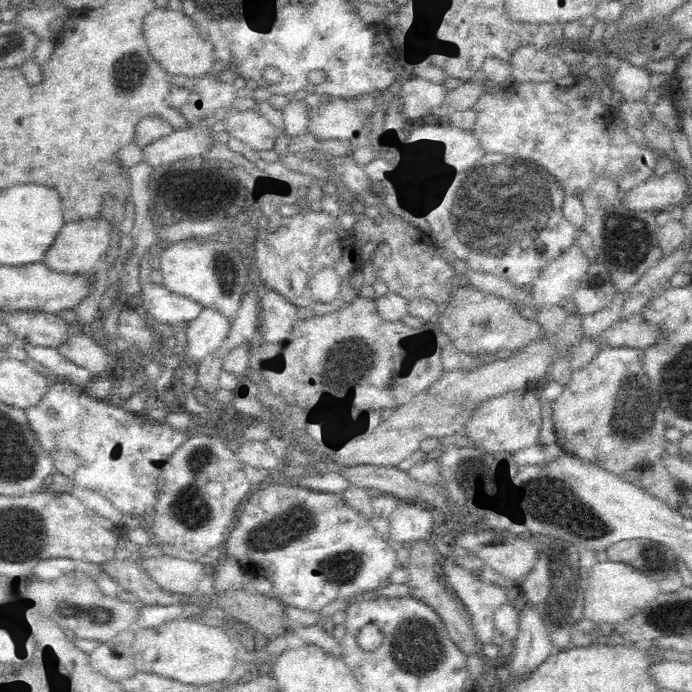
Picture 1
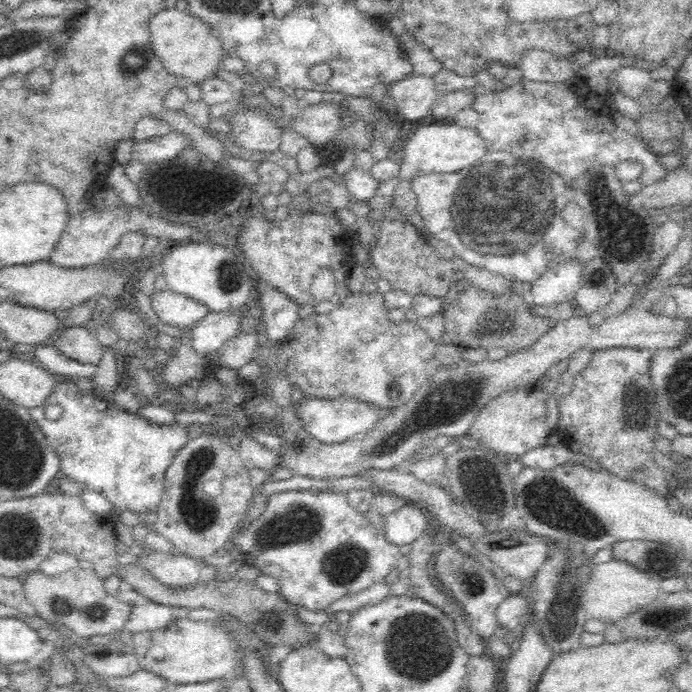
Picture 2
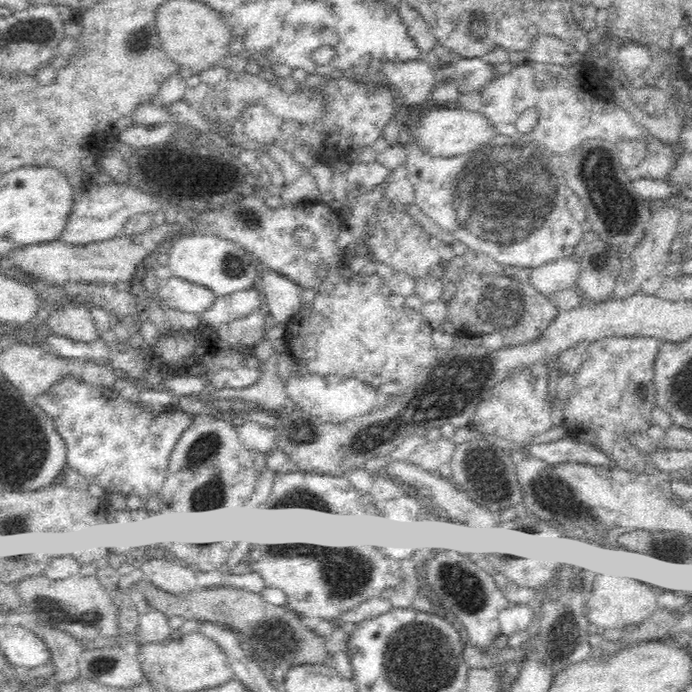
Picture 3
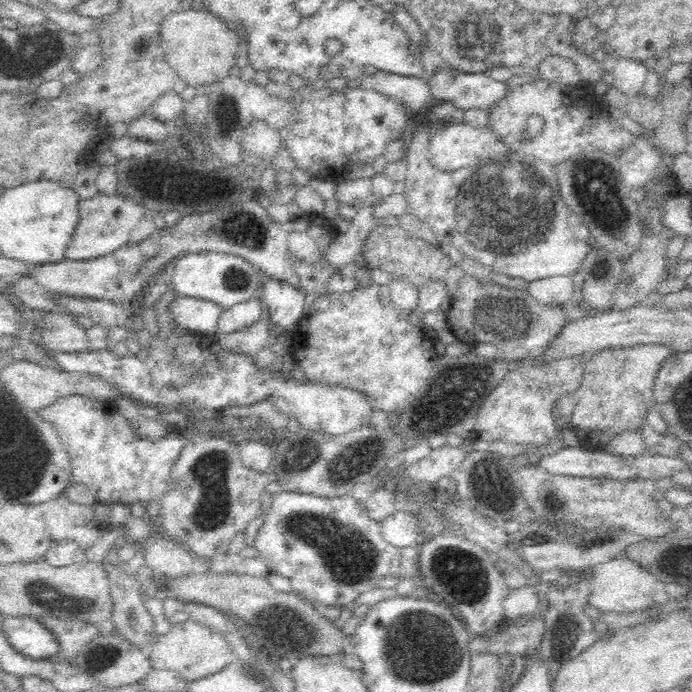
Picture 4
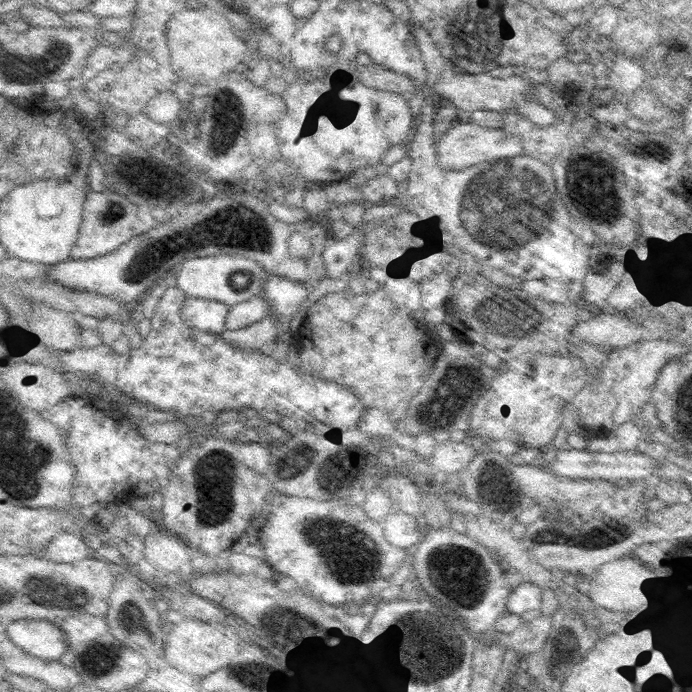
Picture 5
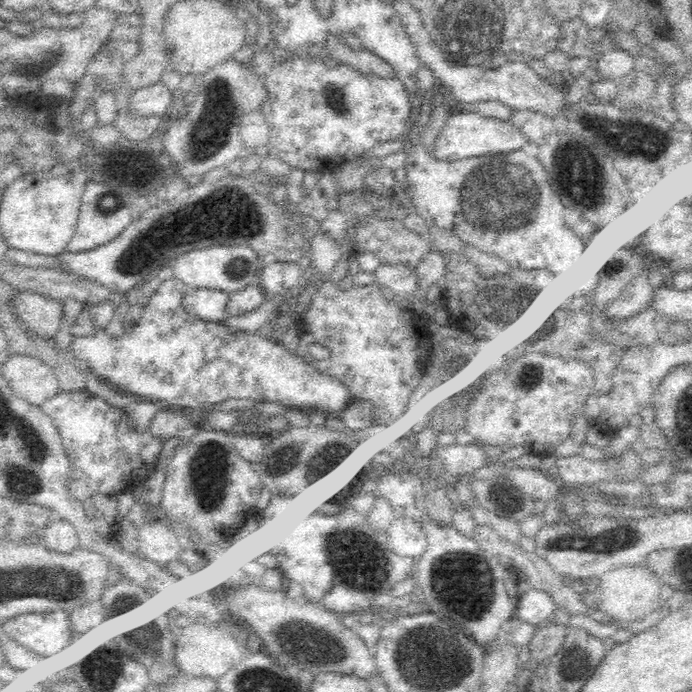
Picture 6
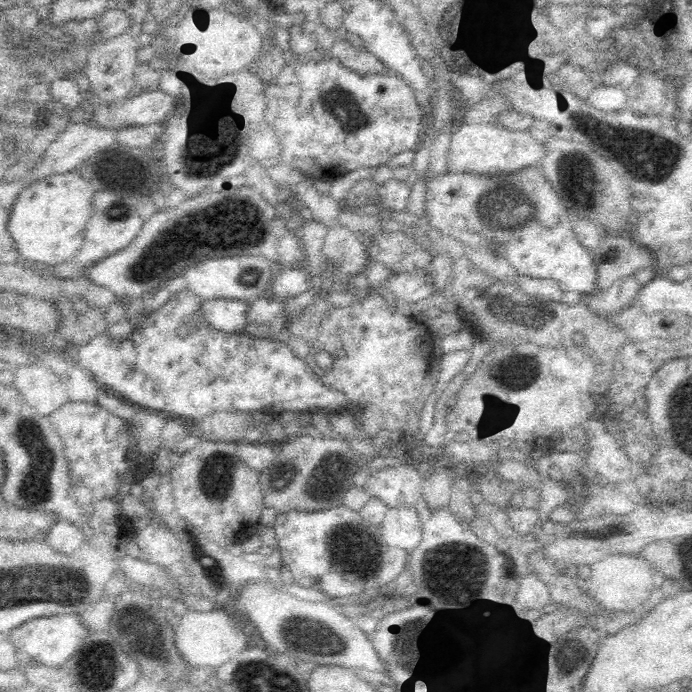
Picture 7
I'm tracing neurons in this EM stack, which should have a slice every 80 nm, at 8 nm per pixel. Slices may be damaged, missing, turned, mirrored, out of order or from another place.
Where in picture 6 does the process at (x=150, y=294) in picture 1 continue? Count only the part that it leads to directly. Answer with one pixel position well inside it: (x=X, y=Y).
(x=212, y=305)

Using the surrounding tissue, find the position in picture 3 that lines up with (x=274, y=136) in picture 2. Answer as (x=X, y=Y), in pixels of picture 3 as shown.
(x=275, y=123)

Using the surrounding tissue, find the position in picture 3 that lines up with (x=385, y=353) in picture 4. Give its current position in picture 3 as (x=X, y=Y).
(x=386, y=341)

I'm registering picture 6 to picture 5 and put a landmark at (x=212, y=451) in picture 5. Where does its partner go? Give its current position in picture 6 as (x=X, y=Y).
(x=205, y=442)

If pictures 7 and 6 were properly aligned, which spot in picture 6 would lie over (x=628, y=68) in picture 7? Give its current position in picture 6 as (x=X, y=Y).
(x=619, y=55)

